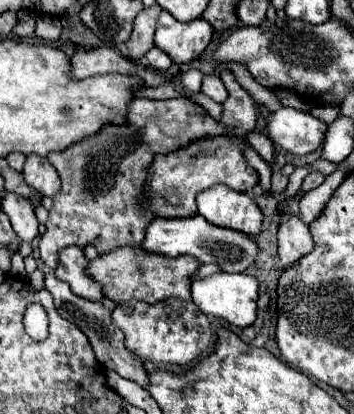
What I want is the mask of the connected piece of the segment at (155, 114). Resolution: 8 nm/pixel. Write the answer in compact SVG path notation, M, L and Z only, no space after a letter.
M223 71L223 83L229 91L229 99L223 103L221 123L185 97L173 97L167 101L135 99L127 113L129 125L105 125L97 135L47 157L63 183L61 191L53 197L53 207L45 223L47 231L39 239L41 259L51 271L59 265L59 251L69 245L81 249L93 245L101 253L111 253L117 247L135 247L143 241L141 225L153 217L153 213L143 207L143 189L151 165L151 151L163 155L187 147L201 137L245 137L253 131L257 103L229 71Z

